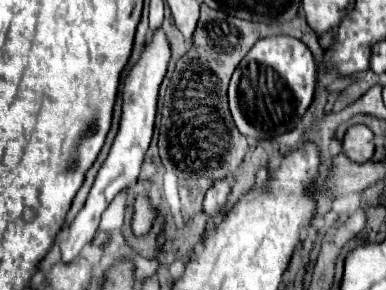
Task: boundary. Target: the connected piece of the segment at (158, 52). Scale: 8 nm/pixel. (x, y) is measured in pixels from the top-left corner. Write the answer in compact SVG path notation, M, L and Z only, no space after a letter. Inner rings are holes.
M158 30L150 44L144 48L138 64L130 70L126 84L124 84L124 106L122 106L122 120L120 120L120 130L118 136L114 138L114 144L110 148L108 158L104 160L94 186L86 198L84 208L76 214L74 222L68 226L66 236L60 240L60 252L62 252L62 262L70 264L72 260L78 258L80 250L94 238L98 224L100 224L100 216L102 212L110 206L110 202L116 198L118 192L128 190L132 184L136 184L146 150L150 146L152 140L152 132L154 132L154 118L156 118L156 100L158 100L158 88L160 82L166 74L168 68L168 60L170 60L170 46L168 40L164 36L162 30Z

